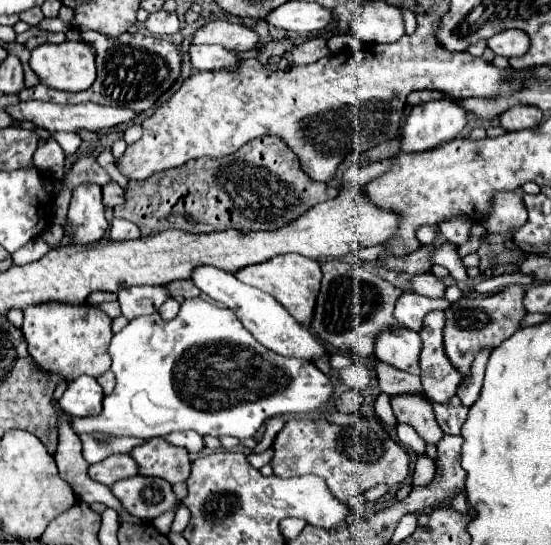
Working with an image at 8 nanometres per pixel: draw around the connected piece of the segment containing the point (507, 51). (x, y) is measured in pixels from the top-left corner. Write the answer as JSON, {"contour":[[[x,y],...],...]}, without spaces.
{"contour":[[[505,29],[487,39],[487,45],[495,51],[495,55],[519,57],[529,49],[529,35],[521,29]]]}

